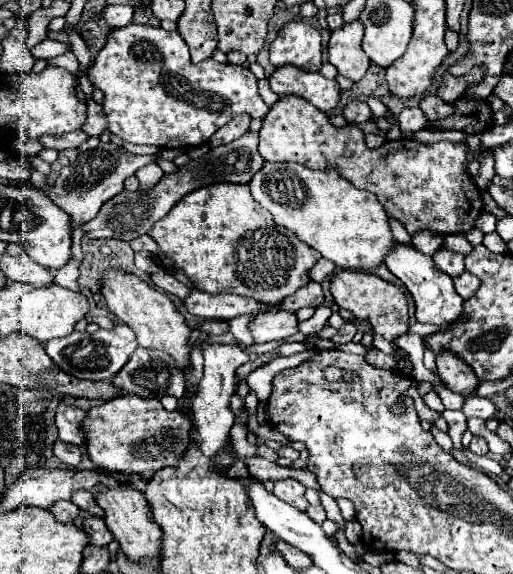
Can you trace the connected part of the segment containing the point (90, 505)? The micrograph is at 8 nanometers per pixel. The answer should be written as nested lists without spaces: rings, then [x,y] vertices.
[[[77,491],[77,495],[73,495],[71,499],[81,511],[89,513],[89,515],[95,515],[95,517],[103,517],[103,509],[97,505],[95,501],[95,495],[91,491]]]

